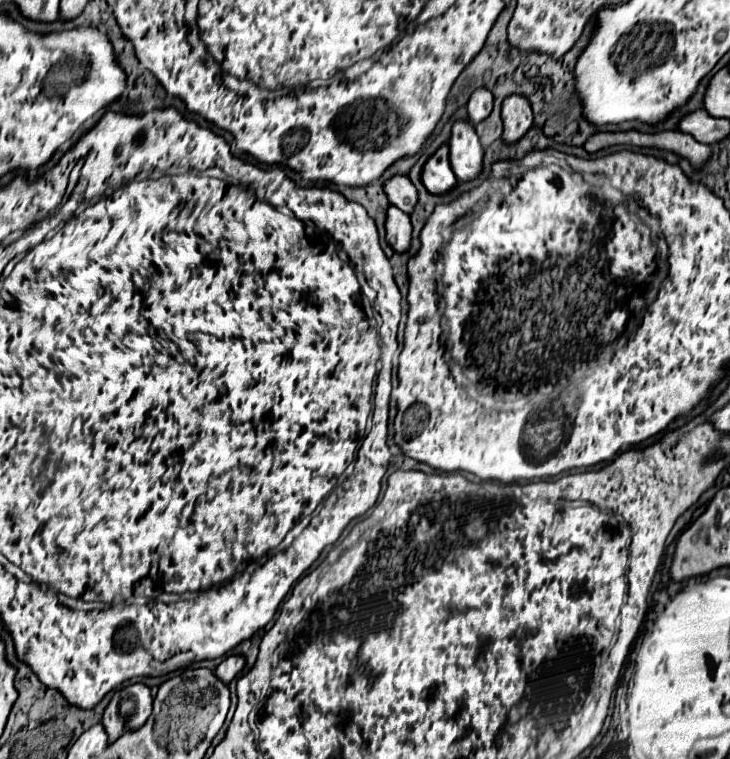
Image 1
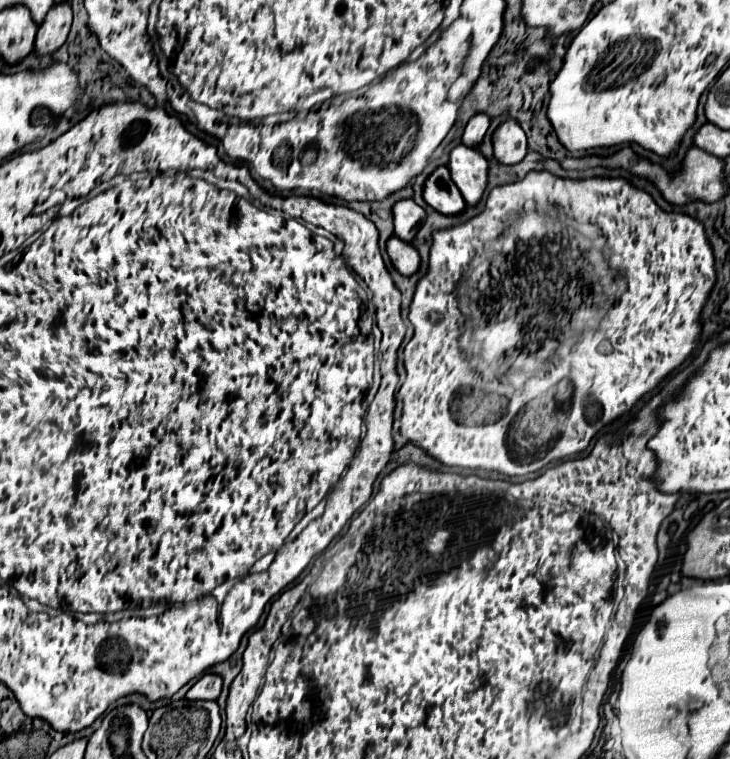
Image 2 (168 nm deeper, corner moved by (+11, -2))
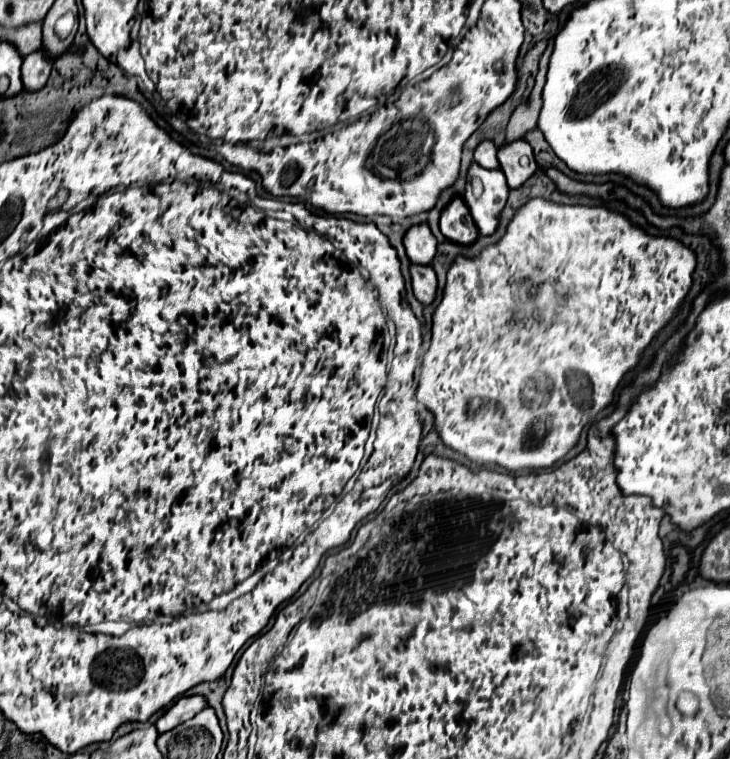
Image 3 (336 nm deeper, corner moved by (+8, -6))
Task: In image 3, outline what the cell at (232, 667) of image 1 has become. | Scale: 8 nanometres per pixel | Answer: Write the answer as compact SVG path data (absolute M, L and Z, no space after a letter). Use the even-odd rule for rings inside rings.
M182 697L178 699L168 711L164 711L164 715L156 721L156 729L158 733L166 733L170 729L174 729L176 725L192 719L196 713L200 713L206 707L206 701L202 701L202 697Z

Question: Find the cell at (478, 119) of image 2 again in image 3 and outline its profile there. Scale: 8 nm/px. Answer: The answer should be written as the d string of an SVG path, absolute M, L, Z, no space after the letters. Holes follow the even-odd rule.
M482 141L474 153L474 161L486 169L500 169L500 163L496 159L496 147L490 141Z

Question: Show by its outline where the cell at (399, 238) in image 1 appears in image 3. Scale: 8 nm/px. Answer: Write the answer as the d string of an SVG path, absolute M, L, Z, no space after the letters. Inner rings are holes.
M412 265L410 267L410 275L412 275L412 289L416 299L422 305L430 305L436 297L436 287L438 287L438 279L432 267L424 267L424 265Z

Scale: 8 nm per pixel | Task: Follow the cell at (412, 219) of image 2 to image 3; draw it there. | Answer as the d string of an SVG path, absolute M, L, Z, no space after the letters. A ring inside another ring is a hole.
M418 225L406 233L404 247L414 265L432 265L436 255L436 237L428 225Z

